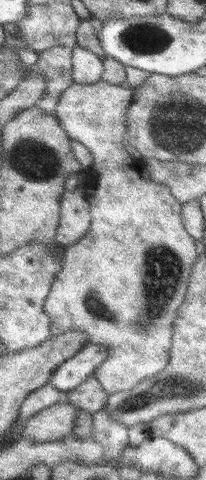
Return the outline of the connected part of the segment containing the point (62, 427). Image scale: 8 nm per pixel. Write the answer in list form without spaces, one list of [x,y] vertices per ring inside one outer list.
[[[56,403],[22,423],[23,436],[38,442],[56,442],[72,435],[77,422],[77,406]]]

